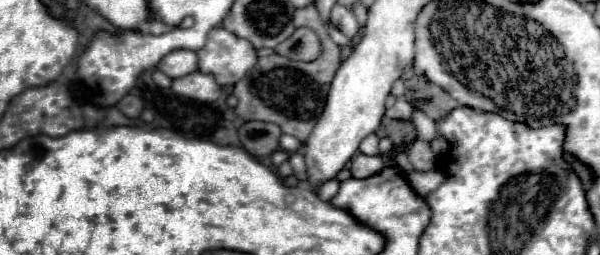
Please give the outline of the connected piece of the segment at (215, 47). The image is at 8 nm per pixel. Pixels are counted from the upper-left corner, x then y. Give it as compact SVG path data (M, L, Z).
M215 27L199 55L199 71L211 73L219 85L235 85L257 63L257 51L247 41L223 27Z

